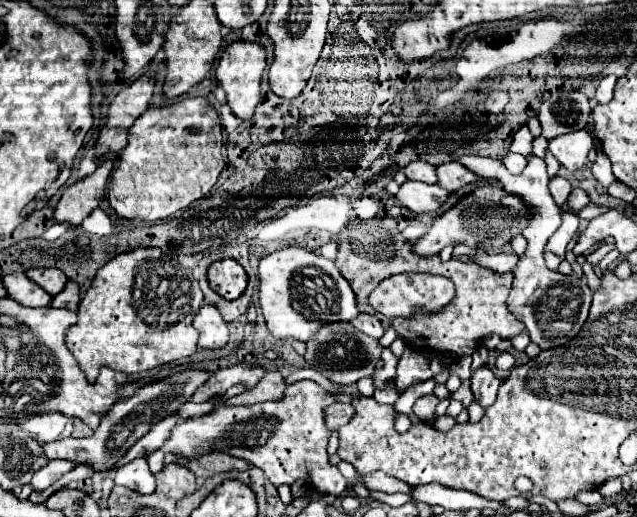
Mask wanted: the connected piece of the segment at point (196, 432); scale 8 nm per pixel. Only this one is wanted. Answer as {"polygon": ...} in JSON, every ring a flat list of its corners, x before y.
{"polygon":[[295,381,287,387,287,395,283,397,283,401,261,403,251,407,221,405,207,415,181,419,171,429,171,435,163,443,163,447,159,447,147,457,151,473,163,469,165,455,171,453,167,445,189,445,189,459,221,451,245,459,255,467,263,469,273,485,293,485,295,481,307,481,307,485,315,487,321,493,341,495,347,485,339,469,329,465,329,429,323,421,323,409,333,401,335,399,315,381]]}

